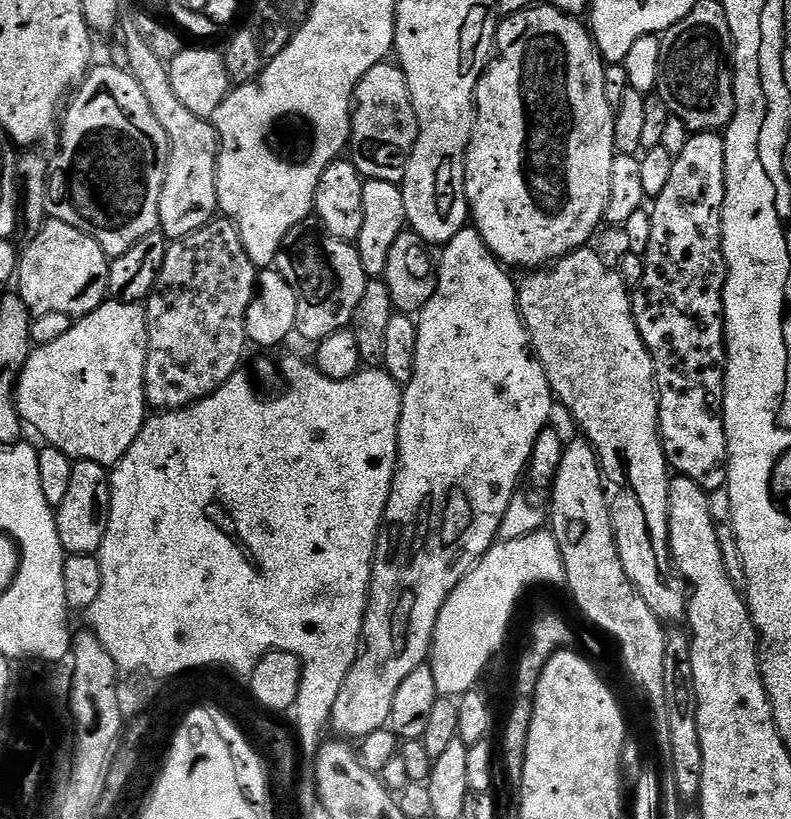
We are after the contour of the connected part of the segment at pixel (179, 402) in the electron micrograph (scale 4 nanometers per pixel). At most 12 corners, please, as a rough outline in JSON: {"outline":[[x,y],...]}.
{"outline":[[235,224],[169,243],[146,301],[149,409],[241,371],[257,283]]}

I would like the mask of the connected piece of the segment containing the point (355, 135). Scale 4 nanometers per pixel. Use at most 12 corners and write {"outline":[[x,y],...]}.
{"outline":[[404,71],[356,87],[350,141],[367,179],[400,184],[420,123]]}

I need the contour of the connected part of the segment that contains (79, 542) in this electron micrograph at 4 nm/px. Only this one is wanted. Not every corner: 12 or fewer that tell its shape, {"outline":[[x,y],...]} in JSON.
{"outline":[[75,461],[55,509],[68,556],[96,556],[106,538],[109,469]]}

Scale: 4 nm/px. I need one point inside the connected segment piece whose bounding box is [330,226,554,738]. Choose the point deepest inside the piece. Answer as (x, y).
(479, 398)

